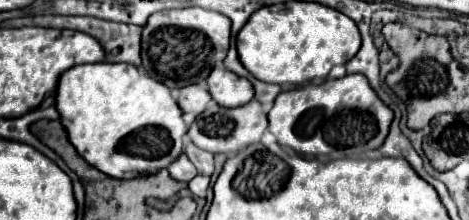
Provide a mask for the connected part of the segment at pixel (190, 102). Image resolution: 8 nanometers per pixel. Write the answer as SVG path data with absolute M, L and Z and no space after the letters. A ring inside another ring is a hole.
M183 87L181 95L179 95L179 107L185 111L185 113L203 113L207 109L211 101L211 95L207 89L203 87Z

